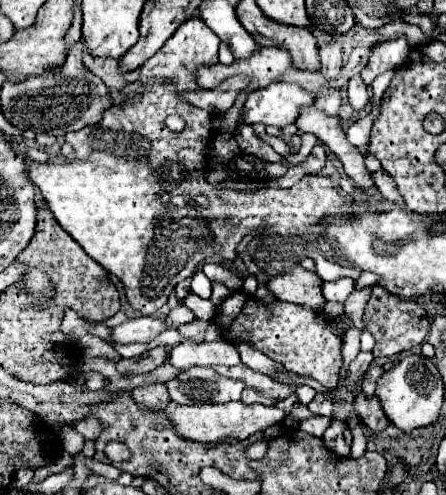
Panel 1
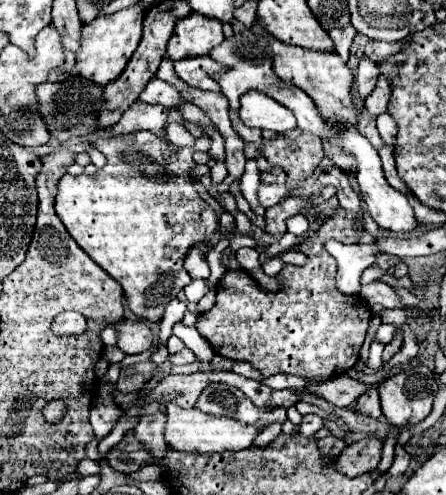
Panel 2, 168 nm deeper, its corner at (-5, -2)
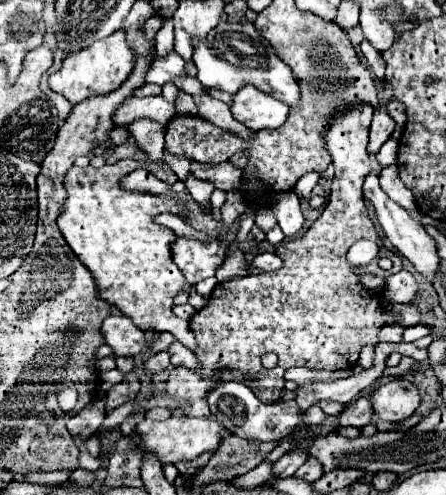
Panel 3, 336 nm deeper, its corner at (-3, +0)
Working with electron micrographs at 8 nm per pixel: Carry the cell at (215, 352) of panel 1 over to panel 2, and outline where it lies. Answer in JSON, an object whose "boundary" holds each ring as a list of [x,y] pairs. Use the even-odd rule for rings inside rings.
{"boundary":[[[182,348],[180,352],[176,352],[176,354],[170,356],[172,364],[190,364],[190,362],[196,362],[196,360],[198,360],[196,354],[192,350],[188,350],[188,348]]]}

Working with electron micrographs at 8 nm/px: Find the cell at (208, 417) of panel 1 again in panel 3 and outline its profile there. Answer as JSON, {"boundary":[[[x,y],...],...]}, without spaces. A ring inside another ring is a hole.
{"boundary":[[[168,418],[164,422],[142,420],[134,428],[142,440],[142,452],[154,454],[162,464],[176,464],[198,458],[206,450],[216,450],[224,438],[224,428],[214,418]]]}

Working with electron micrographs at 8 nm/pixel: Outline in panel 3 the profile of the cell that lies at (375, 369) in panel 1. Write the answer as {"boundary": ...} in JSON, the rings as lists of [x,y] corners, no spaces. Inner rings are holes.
{"boundary":[[[358,398],[354,402],[350,402],[348,406],[344,406],[342,414],[338,416],[338,426],[354,426],[354,428],[362,428],[366,424],[372,422],[372,408],[370,408],[370,400],[368,398]]]}

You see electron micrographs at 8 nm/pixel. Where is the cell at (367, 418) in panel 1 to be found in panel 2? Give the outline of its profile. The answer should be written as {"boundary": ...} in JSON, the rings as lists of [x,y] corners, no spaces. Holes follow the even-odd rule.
{"boundary":[[[370,434],[354,444],[350,444],[336,460],[336,468],[340,468],[342,474],[364,474],[374,472],[382,454],[382,438],[376,434]]]}

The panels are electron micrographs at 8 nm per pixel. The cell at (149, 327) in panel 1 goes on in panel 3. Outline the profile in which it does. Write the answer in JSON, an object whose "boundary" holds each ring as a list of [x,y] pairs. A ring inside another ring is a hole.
{"boundary":[[[108,316],[100,328],[104,342],[112,348],[116,356],[136,356],[146,344],[144,332],[134,326],[126,316]]]}

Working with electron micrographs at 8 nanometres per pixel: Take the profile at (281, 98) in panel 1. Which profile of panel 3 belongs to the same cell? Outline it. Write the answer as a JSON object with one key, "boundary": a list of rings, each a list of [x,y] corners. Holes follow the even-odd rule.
{"boundary":[[[246,84],[242,86],[232,100],[232,116],[250,130],[278,128],[288,118],[288,106],[266,92]]]}

